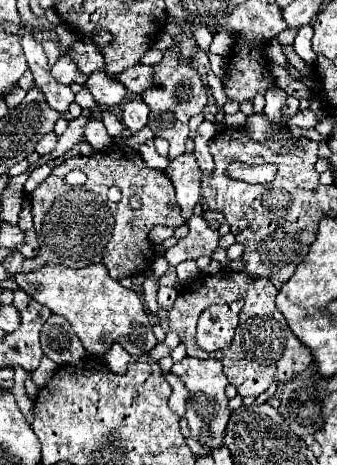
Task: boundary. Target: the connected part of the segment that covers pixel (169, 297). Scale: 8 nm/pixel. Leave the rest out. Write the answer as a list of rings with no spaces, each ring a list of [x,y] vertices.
[[[161,285],[159,291],[157,291],[157,303],[159,303],[159,307],[165,309],[165,311],[169,311],[169,309],[173,307],[175,297],[177,297],[175,287],[163,287],[163,285]]]

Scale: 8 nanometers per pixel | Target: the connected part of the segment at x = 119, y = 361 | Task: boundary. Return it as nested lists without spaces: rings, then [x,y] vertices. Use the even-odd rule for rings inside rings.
[[[113,343],[111,349],[103,355],[103,361],[113,373],[125,373],[127,371],[127,363],[135,361],[135,357],[131,357],[119,343]]]

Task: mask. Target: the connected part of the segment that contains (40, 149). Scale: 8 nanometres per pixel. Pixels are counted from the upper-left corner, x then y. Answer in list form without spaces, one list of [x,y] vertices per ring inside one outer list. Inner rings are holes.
[[[45,133],[45,135],[37,141],[35,151],[37,151],[39,155],[51,153],[51,149],[55,149],[55,145],[57,145],[57,135],[55,135],[55,133]]]

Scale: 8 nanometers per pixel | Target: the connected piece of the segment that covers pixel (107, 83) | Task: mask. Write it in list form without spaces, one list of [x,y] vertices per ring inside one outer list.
[[[95,71],[89,75],[87,89],[101,107],[115,107],[127,97],[125,85],[121,85],[117,79],[105,77],[105,71]]]

